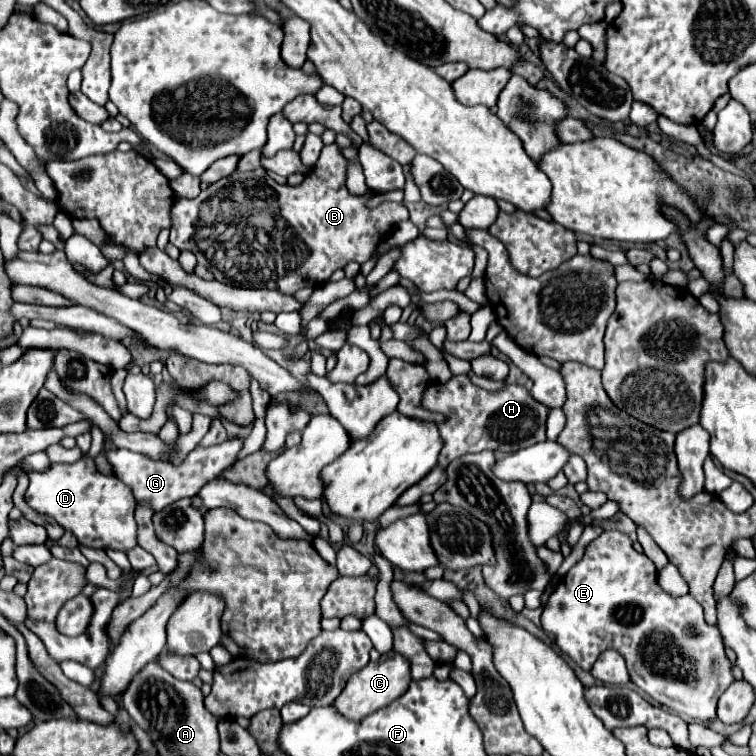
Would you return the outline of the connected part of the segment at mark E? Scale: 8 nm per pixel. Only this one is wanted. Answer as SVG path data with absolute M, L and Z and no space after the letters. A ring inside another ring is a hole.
M617 530L604 531L602 535L596 537L584 551L584 557L568 571L568 575L558 583L558 587L554 589L554 593L550 595L546 607L544 607L544 613L542 613L542 629L552 633L556 637L556 645L574 661L578 663L582 669L590 671L592 665L596 663L598 655L606 649L614 649L618 651L624 659L626 659L626 665L628 665L628 673L630 673L630 679L634 685L638 685L644 693L648 693L656 703L680 713L680 715L688 715L688 717L694 717L694 719L700 719L700 721L712 721L716 717L716 703L718 703L718 697L734 683L734 675L732 675L732 663L730 659L726 657L724 653L724 641L722 641L722 635L718 631L716 625L708 625L704 621L704 611L700 607L698 601L694 601L690 595L684 595L684 597L672 597L668 595L658 583L656 583L656 569L654 569L654 563L644 555L644 553L636 553L634 547L632 547L632 541L630 537L626 537L624 533ZM624 637L630 637L630 643L626 645L624 643Z

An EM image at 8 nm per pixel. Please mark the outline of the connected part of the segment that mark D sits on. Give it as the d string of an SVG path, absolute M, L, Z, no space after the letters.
M78 459L76 463L56 463L42 473L28 473L30 487L26 503L42 515L54 517L64 529L72 531L82 545L94 549L120 549L128 551L138 545L134 509L136 501L132 491L114 475L102 475L94 461Z

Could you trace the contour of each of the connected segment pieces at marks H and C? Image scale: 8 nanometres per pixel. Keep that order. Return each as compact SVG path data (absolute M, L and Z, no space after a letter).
M454 375L448 383L430 383L424 393L424 403L430 411L448 415L448 421L440 425L444 449L438 457L438 465L448 467L450 461L484 449L514 453L534 443L546 441L546 419L550 407L538 403L530 391L522 385L506 383L498 391L486 391L476 387L466 375Z
M390 651L384 661L376 661L376 663L370 661L364 669L354 673L334 705L338 707L338 711L342 715L350 717L352 721L360 721L362 717L374 713L380 707L390 705L394 699L398 699L402 693L406 693L410 681L412 681L412 677L410 677L408 659L400 657L400 653L396 653L396 651Z

